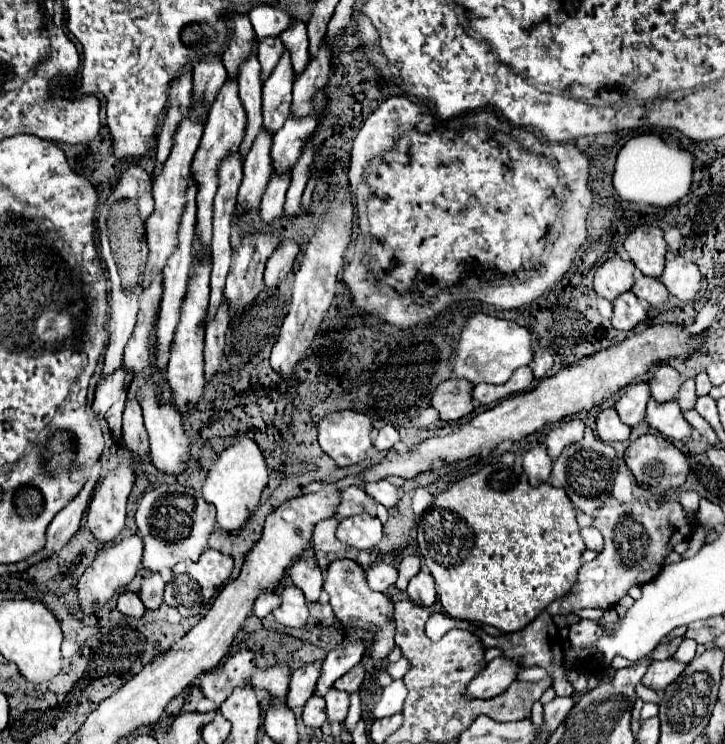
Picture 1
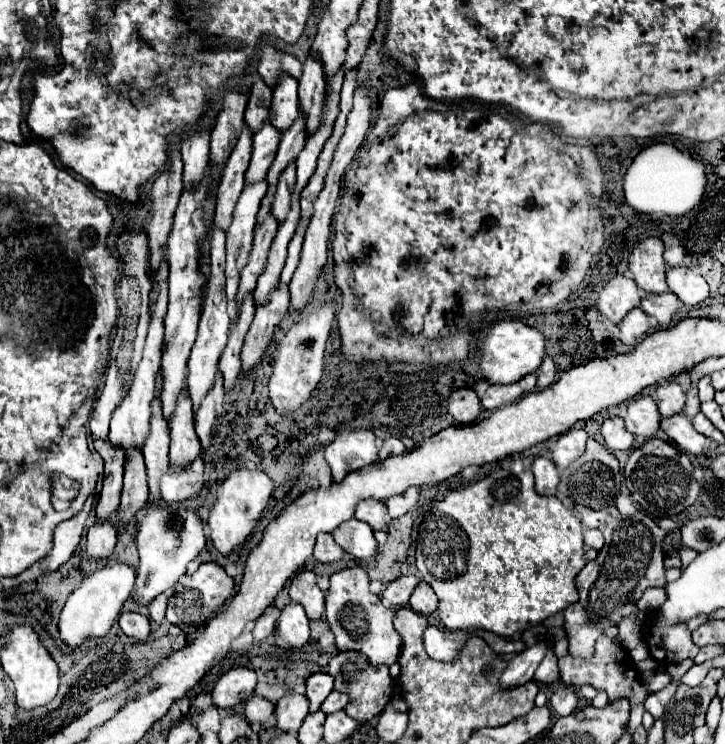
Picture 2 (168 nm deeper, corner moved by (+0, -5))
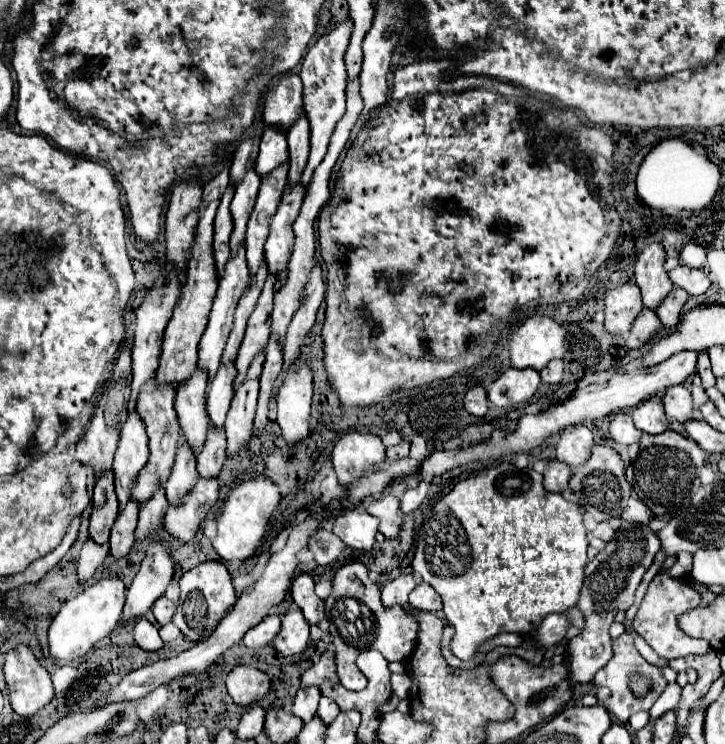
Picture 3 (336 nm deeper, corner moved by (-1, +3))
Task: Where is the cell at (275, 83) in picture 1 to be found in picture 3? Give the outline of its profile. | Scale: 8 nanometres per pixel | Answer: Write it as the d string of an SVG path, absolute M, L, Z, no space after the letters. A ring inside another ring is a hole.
M251 168L243 178L243 184L239 184L239 188L235 190L235 196L231 202L231 218L233 218L233 232L229 240L231 256L235 256L237 250L245 244L245 226L255 206L259 182L261 178L255 174L255 168Z

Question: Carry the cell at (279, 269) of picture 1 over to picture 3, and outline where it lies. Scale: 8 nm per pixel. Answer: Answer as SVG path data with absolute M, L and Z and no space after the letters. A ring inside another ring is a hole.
M259 352L251 364L251 372L247 372L247 380L243 382L243 388L239 388L239 392L235 392L233 396L227 422L225 422L229 458L233 458L241 450L241 446L245 446L253 436L253 418L255 418L255 404L257 404L263 360L265 356L263 352Z

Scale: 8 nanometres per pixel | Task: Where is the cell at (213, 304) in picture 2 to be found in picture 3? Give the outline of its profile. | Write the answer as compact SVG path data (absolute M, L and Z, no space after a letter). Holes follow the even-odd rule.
M197 368L191 380L187 380L187 384L183 384L183 388L179 388L175 396L177 420L181 426L183 438L189 444L195 458L203 450L203 440L209 428L207 410L205 410L205 388L207 388L205 372Z

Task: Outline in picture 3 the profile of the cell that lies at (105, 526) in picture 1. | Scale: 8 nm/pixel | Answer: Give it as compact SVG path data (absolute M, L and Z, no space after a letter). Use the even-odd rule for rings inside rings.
M87 540L81 548L81 556L77 562L77 580L79 584L87 582L93 578L95 570L99 568L99 564L105 560L105 556L109 554L109 546L97 546L93 540Z

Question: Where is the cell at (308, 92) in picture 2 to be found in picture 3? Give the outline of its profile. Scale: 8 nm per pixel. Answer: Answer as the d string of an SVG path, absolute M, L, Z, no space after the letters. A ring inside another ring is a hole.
M301 116L287 134L287 144L289 144L289 182L287 186L295 186L301 182L301 172L307 164L309 156L309 124L307 118Z

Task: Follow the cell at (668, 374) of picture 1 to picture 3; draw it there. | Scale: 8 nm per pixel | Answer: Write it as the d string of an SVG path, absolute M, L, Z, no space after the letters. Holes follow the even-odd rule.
M677 384L673 388L669 388L663 396L663 404L665 404L665 414L671 420L677 422L685 422L693 418L693 400L691 400L691 392L683 386Z

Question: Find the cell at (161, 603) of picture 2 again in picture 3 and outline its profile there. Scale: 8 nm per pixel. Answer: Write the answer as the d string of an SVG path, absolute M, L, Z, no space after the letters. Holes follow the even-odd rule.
M161 596L161 598L153 604L151 610L153 610L157 622L159 622L161 626L165 626L165 624L171 622L171 618L173 618L173 614L175 614L175 604L173 604L171 600L167 600L165 596Z

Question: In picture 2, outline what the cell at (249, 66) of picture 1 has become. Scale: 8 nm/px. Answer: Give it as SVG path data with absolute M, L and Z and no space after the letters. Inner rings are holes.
M244 124L236 148L232 150L224 172L222 172L222 180L218 186L218 202L216 202L216 216L214 216L214 224L218 228L228 228L230 226L230 216L234 210L234 204L244 188L244 174L248 170L250 164L250 154L252 154L252 138L254 132L250 130L248 124Z

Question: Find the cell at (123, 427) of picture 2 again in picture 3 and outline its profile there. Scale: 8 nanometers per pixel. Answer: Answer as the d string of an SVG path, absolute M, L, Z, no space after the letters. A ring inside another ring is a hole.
M133 412L129 414L127 422L121 428L119 448L115 452L115 462L113 462L115 494L119 498L119 510L123 510L123 506L127 504L137 474L147 464L147 458L149 458L147 432L139 422L137 412Z

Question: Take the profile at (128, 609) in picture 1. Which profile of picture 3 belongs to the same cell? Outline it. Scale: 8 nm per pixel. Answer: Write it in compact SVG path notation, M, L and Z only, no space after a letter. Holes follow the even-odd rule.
M139 618L133 624L133 636L135 636L137 646L147 650L147 652L155 652L155 650L163 648L163 640L159 638L157 628L151 622L147 622L145 618Z

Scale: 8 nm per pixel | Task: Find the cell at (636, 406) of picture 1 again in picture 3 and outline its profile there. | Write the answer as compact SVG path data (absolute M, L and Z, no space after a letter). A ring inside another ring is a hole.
M659 396L643 400L635 410L631 410L635 426L647 434L661 434L669 428L669 420L663 412L663 402Z

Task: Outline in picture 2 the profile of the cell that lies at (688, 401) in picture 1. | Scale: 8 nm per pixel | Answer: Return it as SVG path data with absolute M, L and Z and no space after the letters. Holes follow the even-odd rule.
M690 388L686 392L686 406L684 406L684 414L688 418L694 418L700 412L700 400L698 400L698 392L696 388Z

